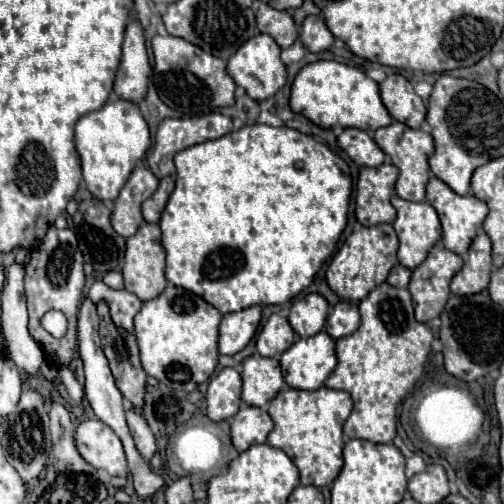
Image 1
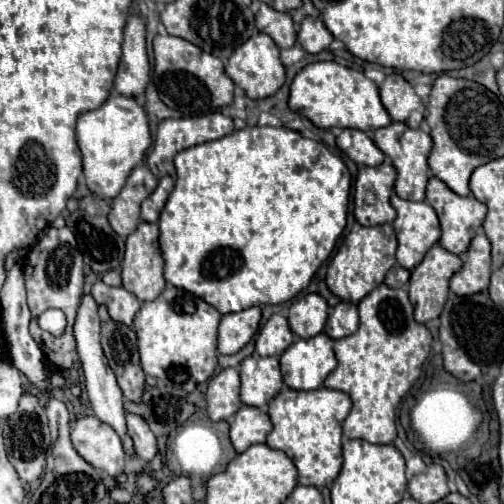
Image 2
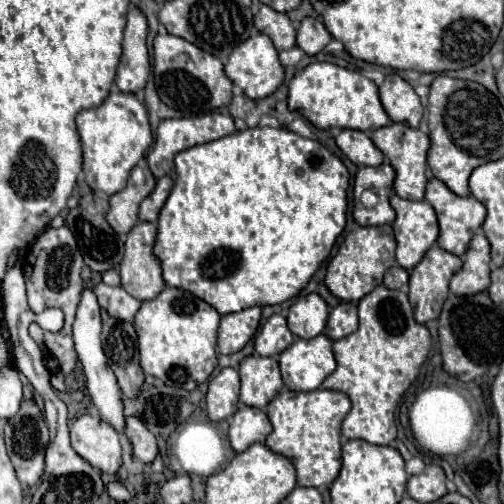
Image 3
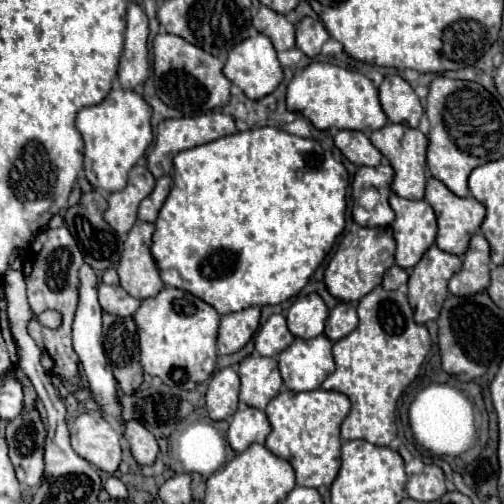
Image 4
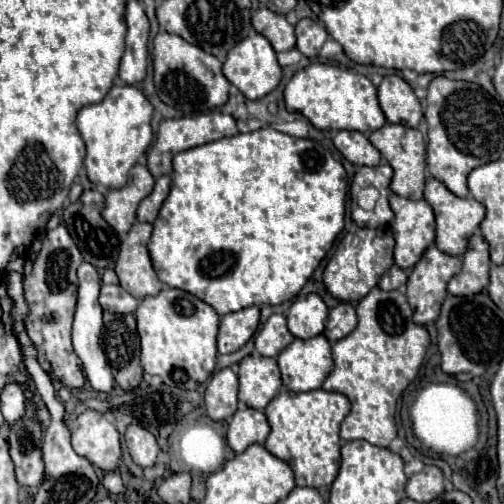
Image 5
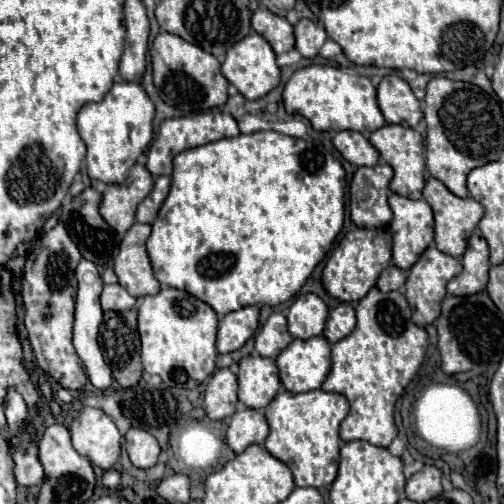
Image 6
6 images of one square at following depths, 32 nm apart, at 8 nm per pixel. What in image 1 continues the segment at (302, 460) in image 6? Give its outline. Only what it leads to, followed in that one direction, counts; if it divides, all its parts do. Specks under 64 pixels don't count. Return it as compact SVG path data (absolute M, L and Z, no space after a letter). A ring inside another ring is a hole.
M284 388L268 408L274 428L268 434L268 444L284 450L300 470L300 482L310 486L330 486L342 470L342 426L352 412L352 398L344 390L316 388L294 390Z

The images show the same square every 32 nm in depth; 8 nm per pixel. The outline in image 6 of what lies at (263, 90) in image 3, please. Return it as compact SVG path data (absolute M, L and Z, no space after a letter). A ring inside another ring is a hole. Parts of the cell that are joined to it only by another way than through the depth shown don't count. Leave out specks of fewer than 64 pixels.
M250 34L244 40L240 40L240 44L234 44L228 52L226 52L226 60L222 64L222 74L226 76L226 80L230 84L234 84L240 94L248 100L256 100L262 98L264 94L268 94L272 88L278 86L280 82L280 68L276 64L276 54L272 50L272 46L264 40L264 36L260 34Z

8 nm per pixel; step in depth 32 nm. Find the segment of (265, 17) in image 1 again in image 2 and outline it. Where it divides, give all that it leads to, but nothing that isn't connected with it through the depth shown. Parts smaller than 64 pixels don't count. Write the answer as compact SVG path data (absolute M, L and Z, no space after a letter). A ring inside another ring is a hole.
M262 4L256 14L256 28L276 42L278 48L290 48L296 42L296 28L286 12L278 12L268 4Z

